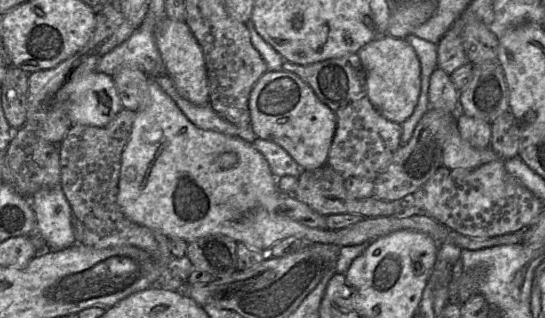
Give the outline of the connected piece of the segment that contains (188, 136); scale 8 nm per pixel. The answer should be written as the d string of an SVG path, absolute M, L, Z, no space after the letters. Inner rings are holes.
M149 78L148 87L146 106L137 112L130 138L122 153L117 203L128 219L156 230L170 240L179 238L190 243L205 236L224 235L234 239L237 243L244 243L262 252L269 252L275 243L291 236L302 239L306 243L329 243L342 247L372 242L400 230L424 233L429 235L439 246L453 244L461 250L480 250L494 246L521 244L523 241L522 232L513 232L492 238L465 236L428 215L364 218L351 227L340 230L307 227L278 211L280 191L278 178L273 175L264 155L252 143L237 136L200 129L185 116L176 102L153 78ZM225 153L235 154L238 158L237 164L232 168L224 168L219 163L219 157Z

